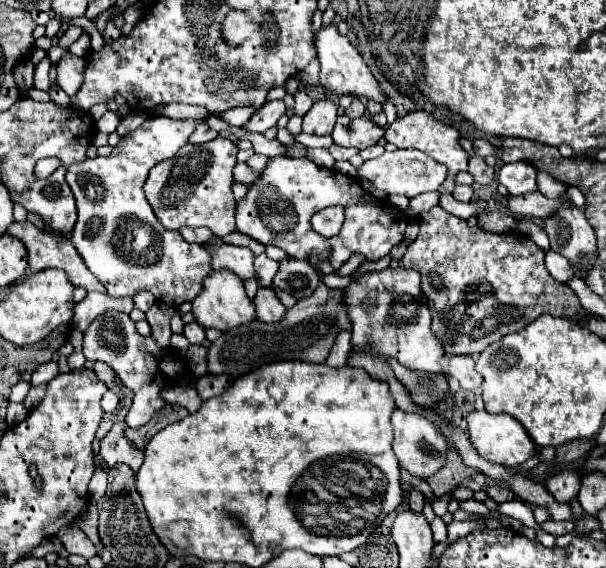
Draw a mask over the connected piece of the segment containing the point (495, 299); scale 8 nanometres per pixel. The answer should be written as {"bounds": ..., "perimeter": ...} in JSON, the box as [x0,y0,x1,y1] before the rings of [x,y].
{"bounds":[402,205,588,355],"perimeter":[[[440,205],[418,217],[420,233],[408,245],[402,267],[416,269],[422,275],[422,291],[428,297],[432,311],[432,331],[442,341],[442,347],[450,355],[474,355],[484,351],[490,343],[500,337],[520,331],[530,325],[536,317],[548,313],[554,317],[568,317],[578,323],[586,321],[588,311],[580,305],[578,295],[566,285],[558,283],[544,267],[544,251],[526,235],[510,231],[504,235],[484,231],[480,227],[468,227],[460,217],[448,215]]]}

